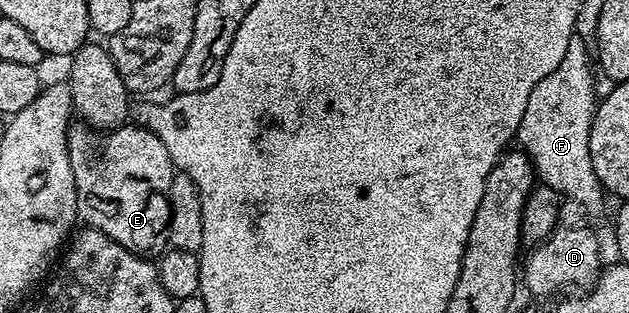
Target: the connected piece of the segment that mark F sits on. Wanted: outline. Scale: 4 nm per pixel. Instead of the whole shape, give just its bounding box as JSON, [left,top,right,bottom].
[515,32,606,212]

